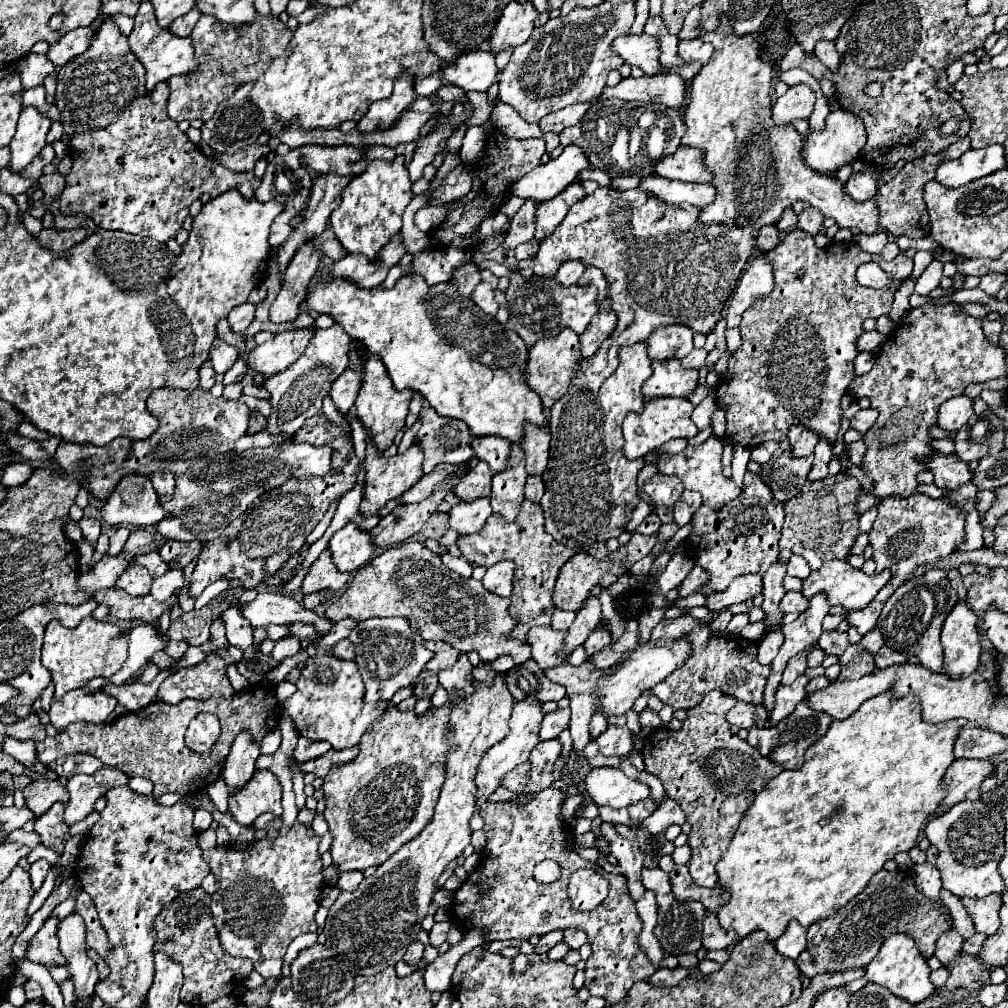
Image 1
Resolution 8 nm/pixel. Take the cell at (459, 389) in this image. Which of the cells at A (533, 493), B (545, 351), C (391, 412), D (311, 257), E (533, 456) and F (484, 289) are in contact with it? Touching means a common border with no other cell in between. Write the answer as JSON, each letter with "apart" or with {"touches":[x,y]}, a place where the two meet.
{"A":"apart","B":{"touches":[529,386]},"C":{"touches":[389,374]},"D":{"touches":[308,287]},"E":{"touches":[531,423]},"F":{"touches":[481,308]}}

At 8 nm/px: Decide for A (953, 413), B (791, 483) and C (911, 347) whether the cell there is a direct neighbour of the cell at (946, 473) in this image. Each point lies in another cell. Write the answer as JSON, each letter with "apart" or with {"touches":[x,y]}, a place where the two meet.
{"A":"apart","B":"apart","C":{"touches":[927,458]}}

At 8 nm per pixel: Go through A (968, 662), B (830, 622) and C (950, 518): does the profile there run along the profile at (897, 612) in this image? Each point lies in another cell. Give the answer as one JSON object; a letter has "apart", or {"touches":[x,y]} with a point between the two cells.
{"A":{"touches":[940,636]},"B":"apart","C":{"touches":[889,597]}}

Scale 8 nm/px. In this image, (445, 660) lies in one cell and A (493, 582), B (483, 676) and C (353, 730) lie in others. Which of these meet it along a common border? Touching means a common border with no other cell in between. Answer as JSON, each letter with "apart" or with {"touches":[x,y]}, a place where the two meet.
{"A":"apart","B":"apart","C":"apart"}

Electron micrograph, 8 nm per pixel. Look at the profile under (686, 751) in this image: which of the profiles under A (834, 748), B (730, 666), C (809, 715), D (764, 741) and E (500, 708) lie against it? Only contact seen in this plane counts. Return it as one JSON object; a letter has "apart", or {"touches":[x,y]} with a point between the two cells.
{"A":{"touches":[739,824]},"B":{"touches":[712,691]},"C":{"touches":[775,763]},"D":{"touches":[756,749]},"E":"apart"}

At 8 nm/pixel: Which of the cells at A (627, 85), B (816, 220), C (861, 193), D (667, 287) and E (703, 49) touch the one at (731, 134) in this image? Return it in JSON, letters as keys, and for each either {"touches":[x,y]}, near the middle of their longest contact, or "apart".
{"A":{"touches":[687,95]},"B":{"touches":[818,209]},"C":{"touches":[856,199]},"D":{"touches":[724,220]},"E":{"touches":[712,48]}}

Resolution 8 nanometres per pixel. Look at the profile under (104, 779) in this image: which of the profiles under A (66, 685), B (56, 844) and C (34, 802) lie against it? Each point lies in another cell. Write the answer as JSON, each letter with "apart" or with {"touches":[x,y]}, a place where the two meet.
{"A":"apart","B":{"touches":[63,817]},"C":{"touches":[67,791]}}

